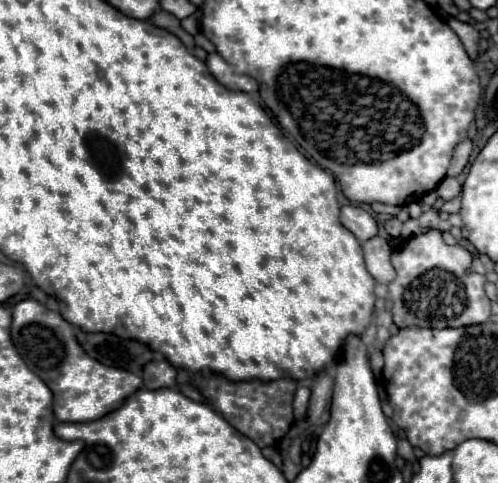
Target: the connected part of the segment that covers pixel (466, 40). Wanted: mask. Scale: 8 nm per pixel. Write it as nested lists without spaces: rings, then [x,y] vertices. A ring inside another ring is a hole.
[[[448,22],[448,26],[458,34],[458,38],[462,40],[468,56],[476,62],[478,60],[478,40],[480,40],[478,30],[472,28],[470,24],[464,24],[464,22]]]

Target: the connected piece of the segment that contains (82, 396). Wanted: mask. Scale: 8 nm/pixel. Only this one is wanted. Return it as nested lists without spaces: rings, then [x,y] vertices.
[[[26,298],[14,306],[12,340],[26,366],[36,372],[54,392],[54,414],[60,422],[90,422],[118,408],[126,396],[142,388],[142,378],[122,368],[104,366],[90,358],[76,340],[74,326],[60,312],[52,312],[34,298]]]

